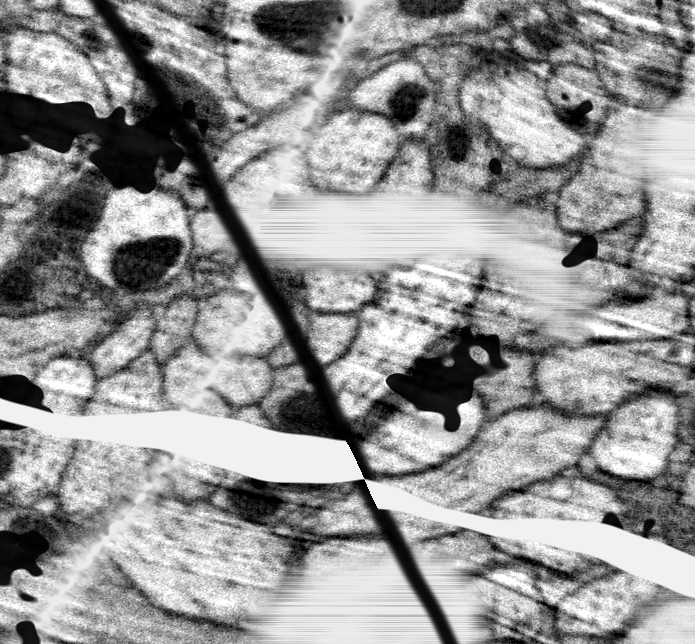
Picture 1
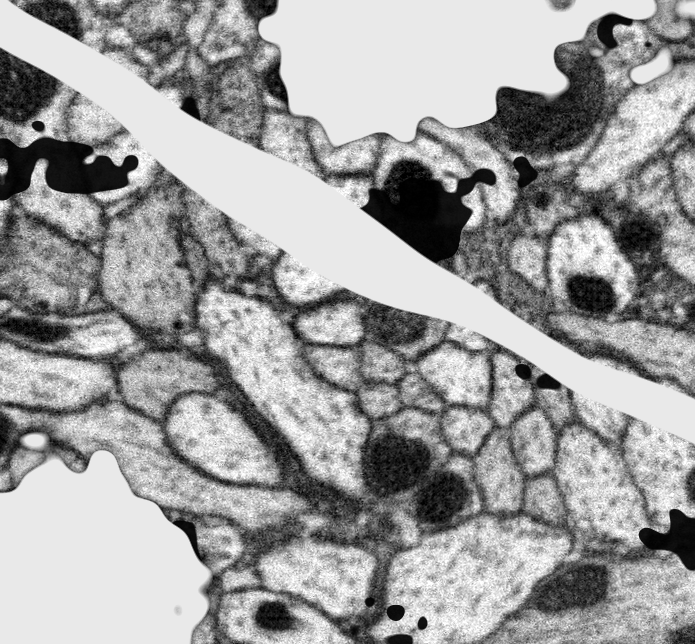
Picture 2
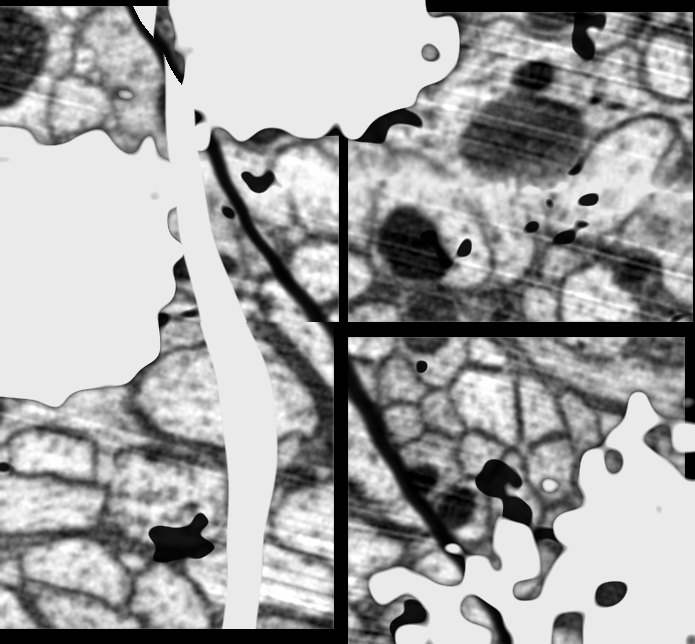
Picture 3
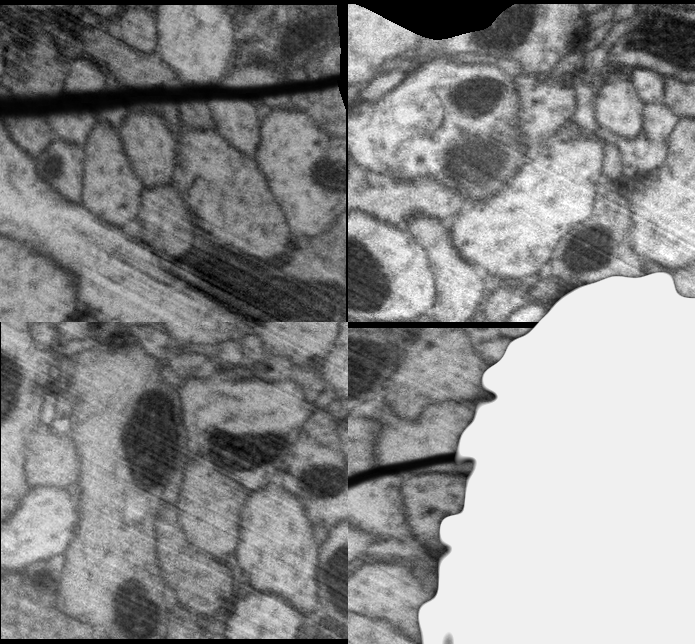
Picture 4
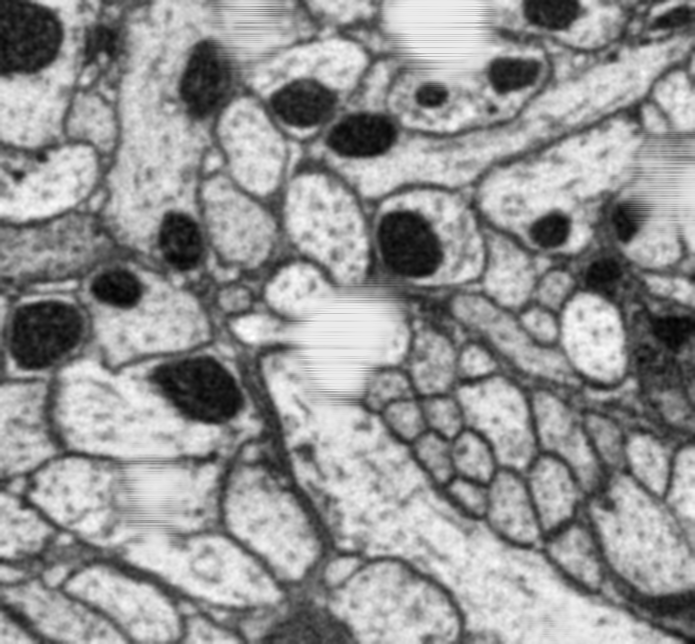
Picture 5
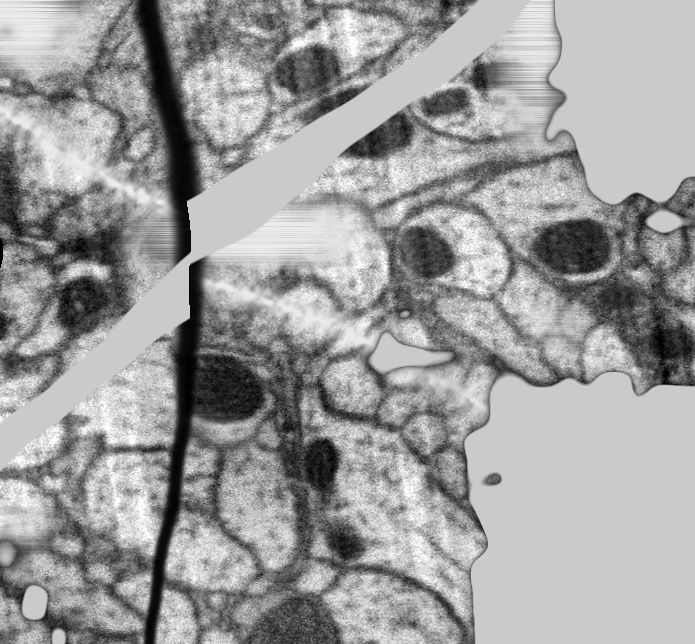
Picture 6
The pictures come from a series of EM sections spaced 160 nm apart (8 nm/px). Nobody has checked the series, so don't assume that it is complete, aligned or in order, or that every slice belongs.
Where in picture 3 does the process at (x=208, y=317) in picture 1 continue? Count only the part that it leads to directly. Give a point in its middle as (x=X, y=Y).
(x=540, y=414)

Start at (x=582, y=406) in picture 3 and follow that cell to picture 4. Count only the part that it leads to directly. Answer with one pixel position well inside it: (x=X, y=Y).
(x=196, y=114)

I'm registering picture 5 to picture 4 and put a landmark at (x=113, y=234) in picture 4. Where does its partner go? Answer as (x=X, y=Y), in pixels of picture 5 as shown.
(x=511, y=548)

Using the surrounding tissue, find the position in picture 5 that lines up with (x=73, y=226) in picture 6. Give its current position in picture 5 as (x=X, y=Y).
(x=23, y=260)

